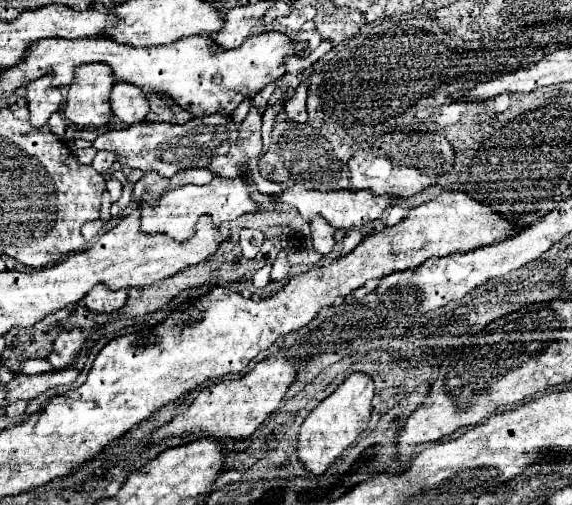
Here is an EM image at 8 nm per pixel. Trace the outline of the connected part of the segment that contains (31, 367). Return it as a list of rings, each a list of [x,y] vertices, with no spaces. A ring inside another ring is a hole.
[[[31,359],[31,361],[25,361],[23,367],[19,369],[19,373],[27,373],[27,375],[41,375],[41,373],[51,373],[55,371],[51,367],[49,361],[41,361],[41,359]]]

